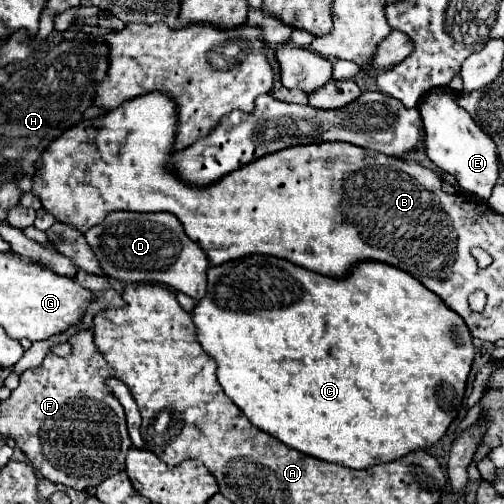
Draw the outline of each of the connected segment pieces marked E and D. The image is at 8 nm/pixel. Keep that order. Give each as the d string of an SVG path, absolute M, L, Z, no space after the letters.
M435 89L427 97L423 97L423 101L419 101L417 107L423 117L423 131L425 131L423 145L425 145L427 157L439 169L453 175L465 193L473 193L487 199L501 173L499 153L491 137L487 137L475 125L473 117L465 109L459 109L457 93L453 91Z
M113 211L101 225L91 227L85 239L99 257L105 273L123 283L165 283L195 301L207 291L209 259L203 249L185 235L181 221L171 213Z

